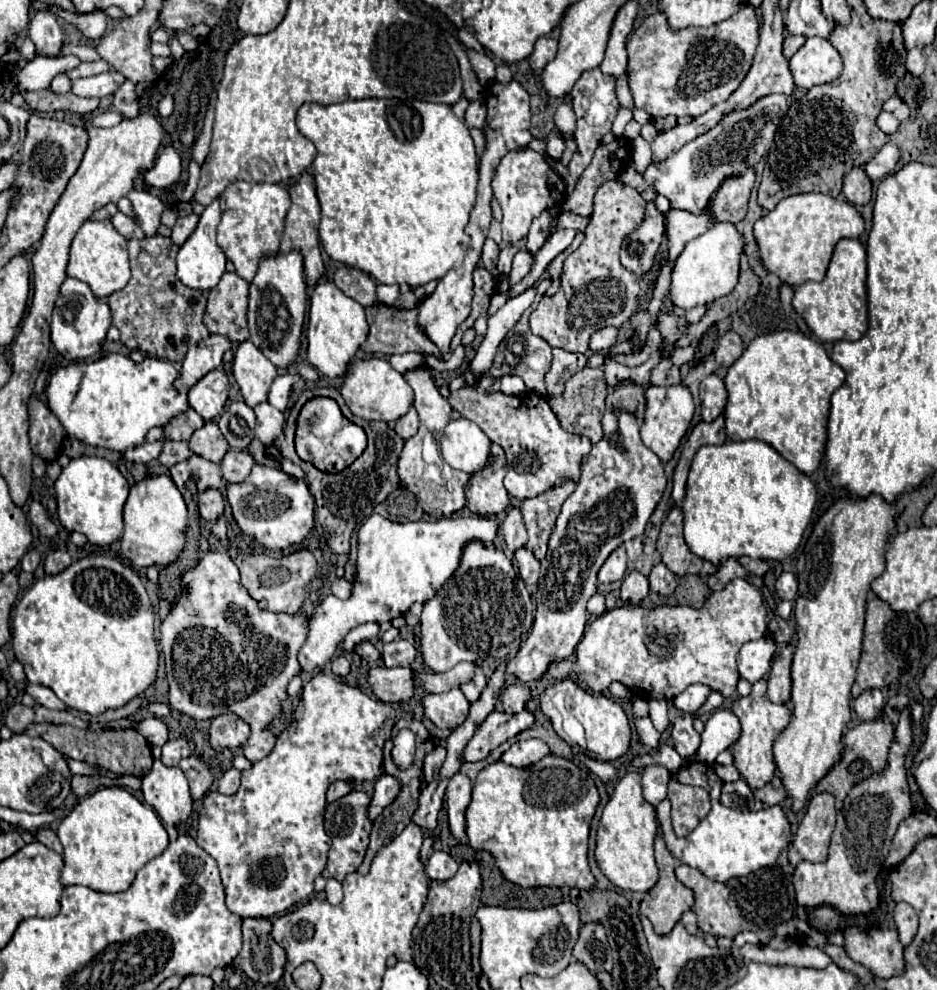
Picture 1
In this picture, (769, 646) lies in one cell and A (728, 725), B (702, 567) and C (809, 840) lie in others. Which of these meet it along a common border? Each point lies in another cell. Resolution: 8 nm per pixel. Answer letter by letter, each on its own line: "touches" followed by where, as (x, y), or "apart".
A: apart
B: apart
C: apart

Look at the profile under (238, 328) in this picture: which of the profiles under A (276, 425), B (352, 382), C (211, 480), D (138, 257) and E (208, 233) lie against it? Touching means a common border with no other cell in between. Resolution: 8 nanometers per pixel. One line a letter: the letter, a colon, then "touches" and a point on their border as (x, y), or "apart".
A: apart
B: apart
C: apart
D: touches (204, 313)
E: touches (217, 283)

